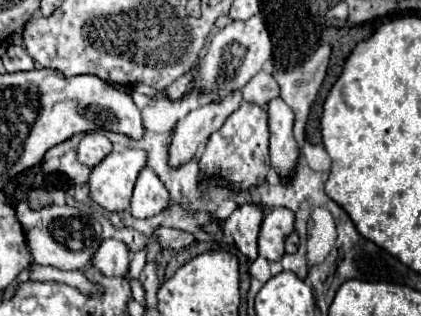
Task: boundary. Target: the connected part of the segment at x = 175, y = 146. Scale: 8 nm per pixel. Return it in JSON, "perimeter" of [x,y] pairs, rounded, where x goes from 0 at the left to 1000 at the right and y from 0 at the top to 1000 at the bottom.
{"perimeter":[[[551,294],[518,326],[499,326],[485,339],[470,339],[451,351],[442,370],[432,370],[413,415],[409,446],[399,465],[399,522],[423,535],[442,522],[451,503],[466,497],[470,465],[494,446],[494,434],[527,402],[537,370],[565,339],[570,294]]]}

